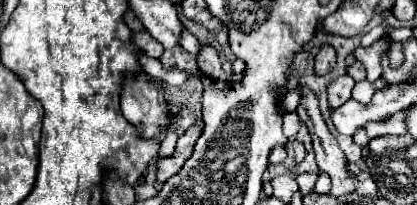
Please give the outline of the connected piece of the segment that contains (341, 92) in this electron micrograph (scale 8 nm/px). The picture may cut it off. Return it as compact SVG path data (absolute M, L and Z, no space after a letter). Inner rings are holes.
M344 75L344 77L338 77L336 81L332 81L328 87L330 109L344 105L352 97L352 87L354 87L354 79L350 75Z

